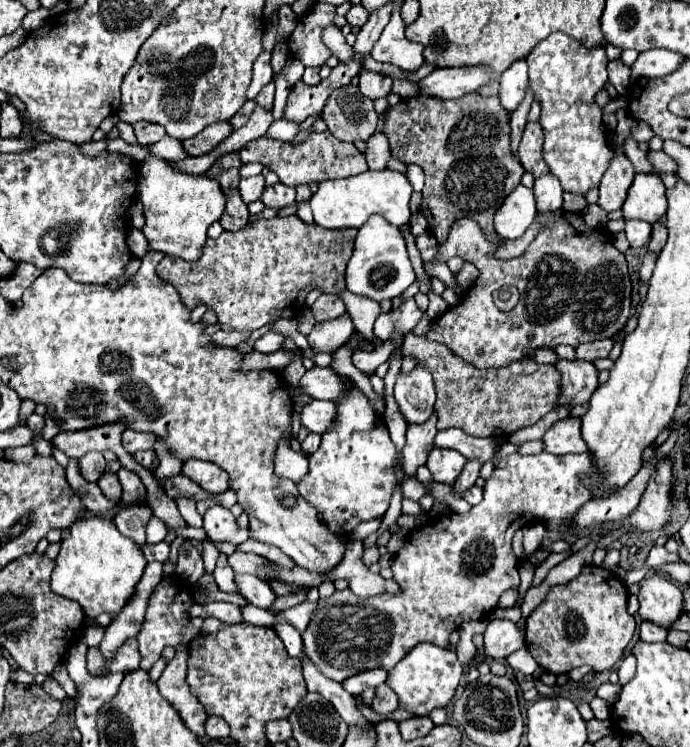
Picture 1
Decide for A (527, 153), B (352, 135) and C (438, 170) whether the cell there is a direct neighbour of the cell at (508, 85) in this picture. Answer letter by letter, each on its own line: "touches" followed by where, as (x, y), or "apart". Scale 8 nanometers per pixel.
A: apart
B: apart
C: touches (501, 106)

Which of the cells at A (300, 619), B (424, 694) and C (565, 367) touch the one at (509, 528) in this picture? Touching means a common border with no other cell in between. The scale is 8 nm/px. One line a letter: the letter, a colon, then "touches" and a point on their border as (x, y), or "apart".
A: touches (310, 617)
B: touches (414, 647)
C: apart

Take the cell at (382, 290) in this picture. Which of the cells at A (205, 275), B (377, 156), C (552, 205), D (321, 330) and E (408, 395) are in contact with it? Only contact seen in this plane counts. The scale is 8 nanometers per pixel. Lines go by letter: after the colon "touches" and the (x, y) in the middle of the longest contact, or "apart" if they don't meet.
A: touches (349, 259)
B: apart
C: apart
D: apart
E: apart

